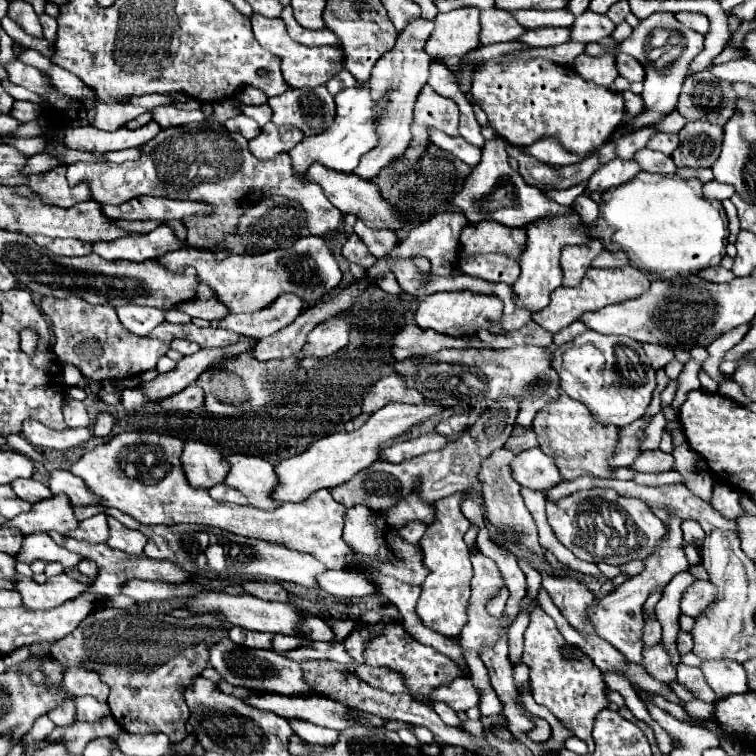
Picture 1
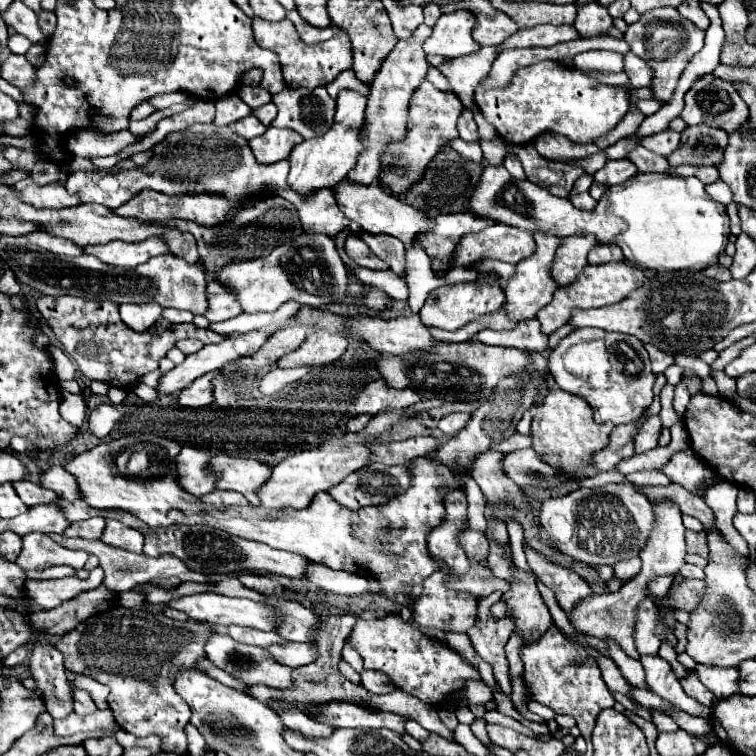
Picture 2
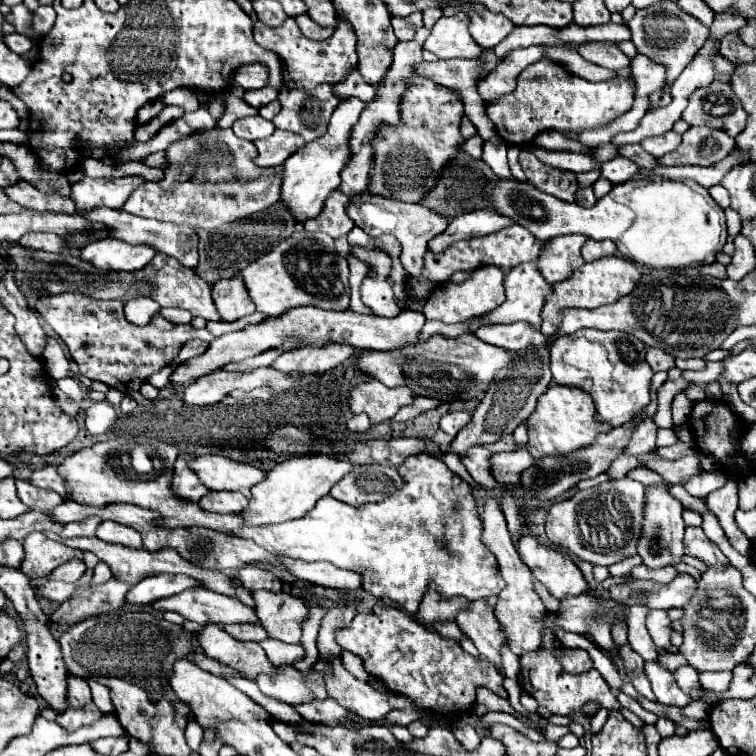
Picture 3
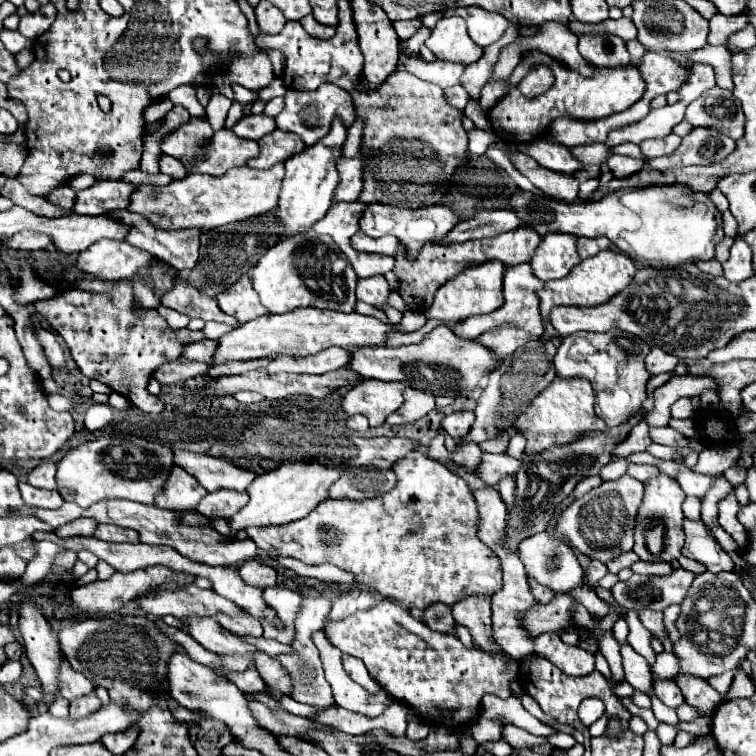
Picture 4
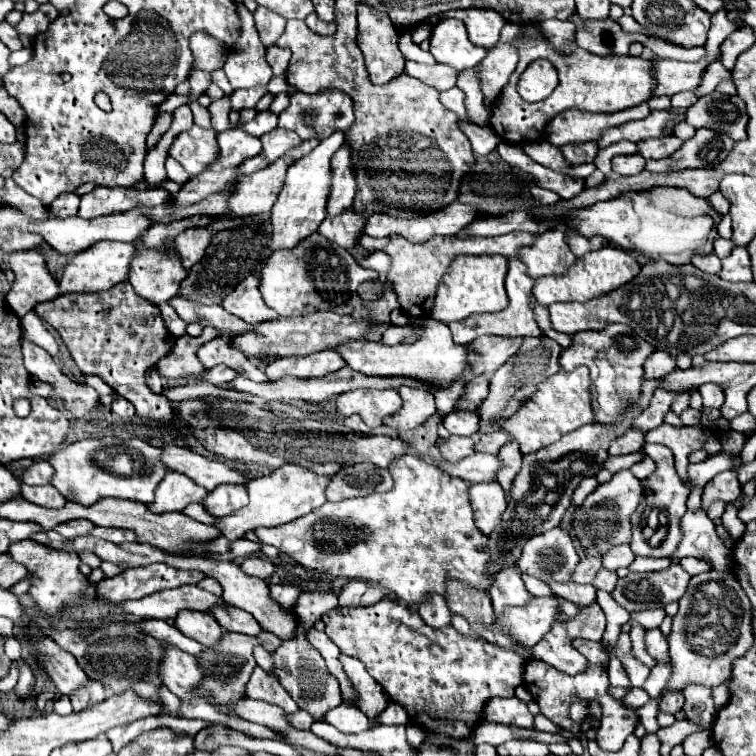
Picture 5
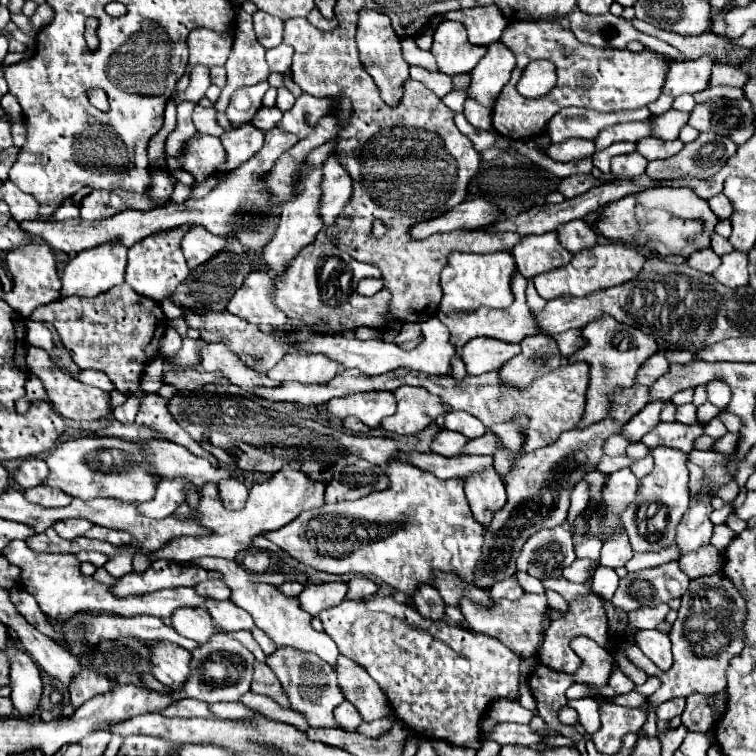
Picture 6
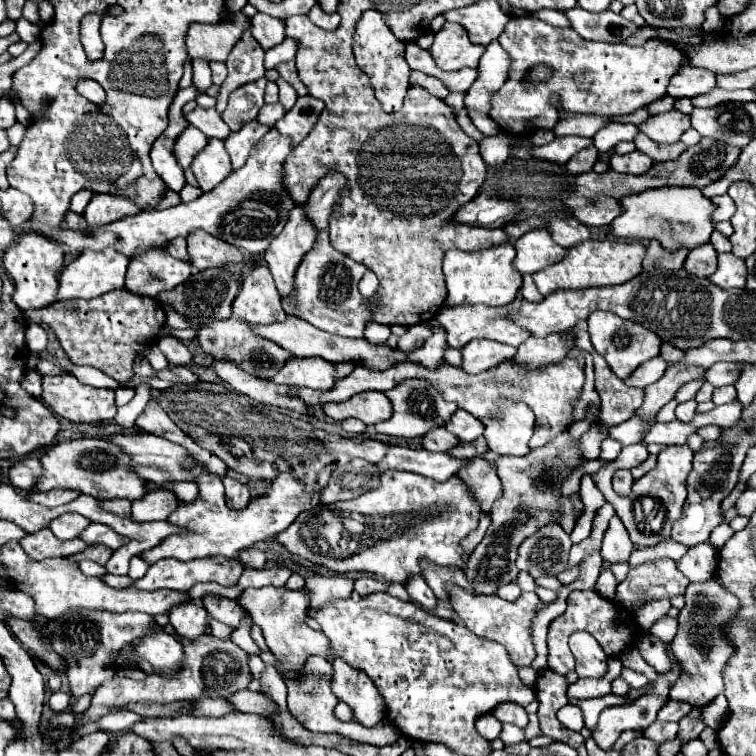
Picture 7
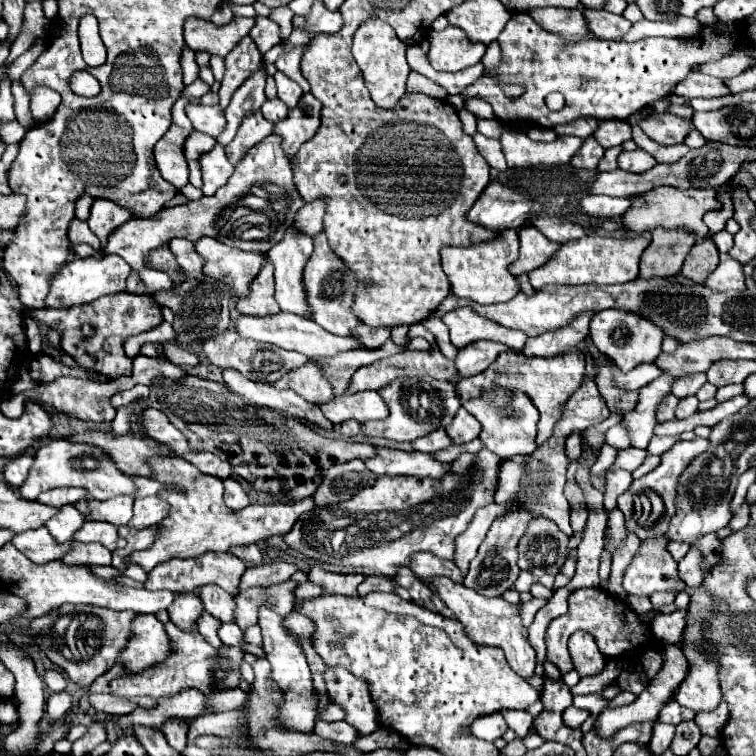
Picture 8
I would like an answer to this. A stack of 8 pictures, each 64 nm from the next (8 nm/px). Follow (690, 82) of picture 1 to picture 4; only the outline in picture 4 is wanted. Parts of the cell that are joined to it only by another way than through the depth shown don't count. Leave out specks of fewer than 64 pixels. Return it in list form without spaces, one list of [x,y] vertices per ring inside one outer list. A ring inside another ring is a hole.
[[[710,88],[702,92],[684,114],[692,126],[706,126],[728,134],[732,140],[738,140],[744,134],[744,112],[740,102],[730,90]]]

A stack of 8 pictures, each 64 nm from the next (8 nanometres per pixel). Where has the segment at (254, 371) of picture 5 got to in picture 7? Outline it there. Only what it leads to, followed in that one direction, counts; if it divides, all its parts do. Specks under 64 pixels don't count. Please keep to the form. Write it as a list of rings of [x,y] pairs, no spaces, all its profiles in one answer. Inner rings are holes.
[[[212,358],[208,368],[212,368],[224,382],[228,382],[232,386],[232,390],[236,390],[240,394],[246,394],[256,402],[290,408],[290,410],[296,410],[300,414],[306,412],[304,402],[294,400],[294,398],[286,398],[288,386],[282,386],[282,384],[276,384],[272,380],[262,380],[262,378],[256,378],[252,374],[246,374],[236,362],[232,362],[228,358]]]

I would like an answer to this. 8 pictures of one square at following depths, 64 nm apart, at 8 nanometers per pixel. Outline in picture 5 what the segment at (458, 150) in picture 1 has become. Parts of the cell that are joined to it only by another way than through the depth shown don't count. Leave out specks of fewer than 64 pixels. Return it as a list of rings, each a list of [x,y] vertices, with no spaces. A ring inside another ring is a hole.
[[[472,122],[466,124],[466,136],[472,144],[474,154],[480,154],[480,156],[486,156],[492,150],[496,150],[496,146],[500,142],[500,138],[496,138],[496,132],[490,126],[478,126]]]

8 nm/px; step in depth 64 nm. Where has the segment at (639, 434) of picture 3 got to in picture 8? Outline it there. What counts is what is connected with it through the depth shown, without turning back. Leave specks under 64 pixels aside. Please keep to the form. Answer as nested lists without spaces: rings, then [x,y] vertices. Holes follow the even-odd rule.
[[[604,444],[604,446],[602,446],[602,452],[600,452],[600,456],[598,456],[598,460],[596,460],[594,466],[592,466],[592,474],[602,474],[602,472],[606,472],[606,470],[612,466],[616,454],[618,454],[618,450],[616,450],[614,446]]]

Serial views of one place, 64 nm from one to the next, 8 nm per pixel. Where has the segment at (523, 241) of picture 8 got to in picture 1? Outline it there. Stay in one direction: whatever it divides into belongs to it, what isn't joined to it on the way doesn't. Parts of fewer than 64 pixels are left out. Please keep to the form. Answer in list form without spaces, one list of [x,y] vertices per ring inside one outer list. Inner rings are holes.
[[[596,238],[590,242],[590,246],[566,246],[560,258],[560,266],[564,270],[562,286],[568,288],[580,286],[588,268],[592,268],[592,260],[602,252],[604,252],[604,244]]]

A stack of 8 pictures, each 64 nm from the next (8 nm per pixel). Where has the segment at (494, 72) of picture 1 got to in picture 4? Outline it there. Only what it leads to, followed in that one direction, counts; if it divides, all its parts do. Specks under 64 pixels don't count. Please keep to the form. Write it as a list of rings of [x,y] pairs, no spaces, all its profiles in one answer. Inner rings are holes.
[[[534,50],[534,52],[530,52],[528,56],[522,58],[522,62],[512,72],[512,82],[520,82],[526,74],[530,74],[538,66],[548,66],[554,72],[552,88],[548,88],[544,94],[540,94],[536,98],[526,98],[520,90],[512,88],[510,94],[506,94],[488,112],[494,134],[498,138],[510,140],[510,142],[532,142],[532,140],[540,138],[544,134],[544,128],[550,128],[550,124],[556,118],[570,116],[574,120],[586,120],[586,122],[608,118],[612,114],[628,110],[644,92],[644,82],[640,78],[636,66],[632,66],[632,64],[628,64],[624,68],[604,68],[600,72],[600,76],[584,78],[584,76],[564,68],[554,58],[550,58],[550,56],[546,56],[538,50]]]

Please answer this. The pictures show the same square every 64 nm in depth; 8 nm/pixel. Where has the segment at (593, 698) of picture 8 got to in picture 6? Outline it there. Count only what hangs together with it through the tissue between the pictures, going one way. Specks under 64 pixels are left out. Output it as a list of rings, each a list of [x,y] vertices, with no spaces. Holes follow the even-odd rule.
[[[636,690],[626,692],[626,694],[620,694],[620,696],[612,698],[612,700],[614,700],[616,704],[626,706],[626,708],[638,708],[638,706],[640,706],[640,702],[646,702],[646,698],[644,698],[644,696],[640,696],[640,692],[636,692]],[[578,698],[578,700],[570,700],[568,706],[572,710],[576,710],[578,724],[582,724],[588,734],[594,734],[596,732],[596,712],[598,712],[596,700],[592,700],[592,698]]]

